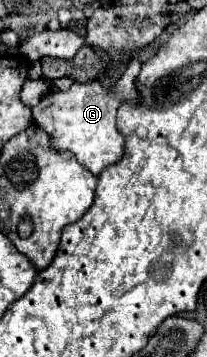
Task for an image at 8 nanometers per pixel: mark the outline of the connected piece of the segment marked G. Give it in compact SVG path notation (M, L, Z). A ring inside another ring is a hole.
M132 58L128 70L118 80L116 90L108 92L98 80L88 84L72 84L66 92L50 92L32 108L32 118L50 136L50 146L56 152L72 152L76 160L98 176L106 166L116 164L124 156L124 136L116 130L116 110L124 100L134 100L134 80L140 72L142 60ZM130 76L130 78L128 78Z

